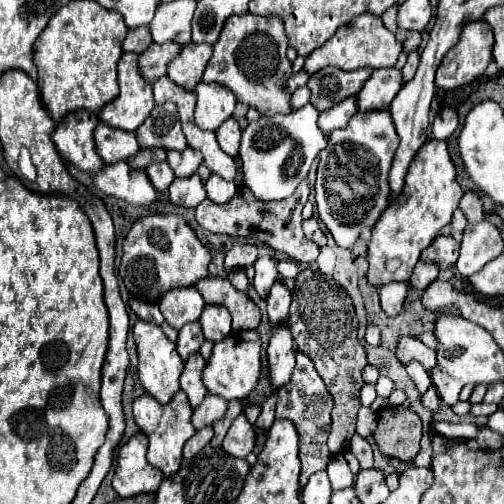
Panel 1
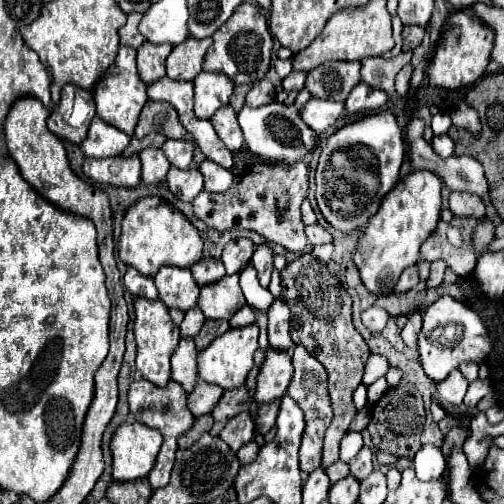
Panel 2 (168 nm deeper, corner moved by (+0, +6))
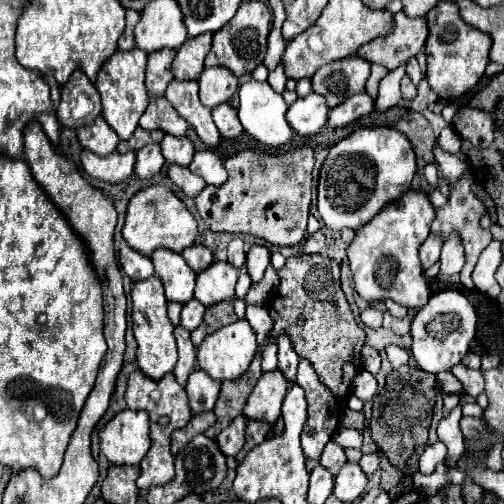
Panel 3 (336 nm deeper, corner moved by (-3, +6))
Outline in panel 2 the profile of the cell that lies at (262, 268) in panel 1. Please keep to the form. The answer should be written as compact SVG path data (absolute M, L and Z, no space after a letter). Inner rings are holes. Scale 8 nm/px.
M259 245L251 257L251 263L255 265L257 269L257 277L259 277L259 283L263 287L269 285L269 277L271 277L271 271L273 271L273 251L269 245Z

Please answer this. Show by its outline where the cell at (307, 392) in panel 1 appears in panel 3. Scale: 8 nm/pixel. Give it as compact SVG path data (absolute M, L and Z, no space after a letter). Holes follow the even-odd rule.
M300 359L296 383L304 389L308 401L308 421L302 431L302 451L308 459L318 461L324 445L332 439L340 425L340 411L330 389L318 381L308 359Z

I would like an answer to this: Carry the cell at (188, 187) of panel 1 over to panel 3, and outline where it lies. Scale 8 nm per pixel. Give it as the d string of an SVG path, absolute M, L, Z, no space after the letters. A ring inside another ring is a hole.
M170 165L168 167L168 177L172 179L172 183L188 197L196 197L204 187L204 179L196 177L188 167L180 167L180 165Z

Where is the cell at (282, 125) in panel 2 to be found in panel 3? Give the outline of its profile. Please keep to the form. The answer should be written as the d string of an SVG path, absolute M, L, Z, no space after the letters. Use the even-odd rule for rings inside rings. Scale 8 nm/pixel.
M250 79L240 85L240 107L238 107L238 119L244 127L244 131L256 139L258 143L266 147L278 147L282 143L288 143L294 137L294 129L286 121L286 109L288 105L284 103L282 95L276 93L266 81L260 83L256 79Z

